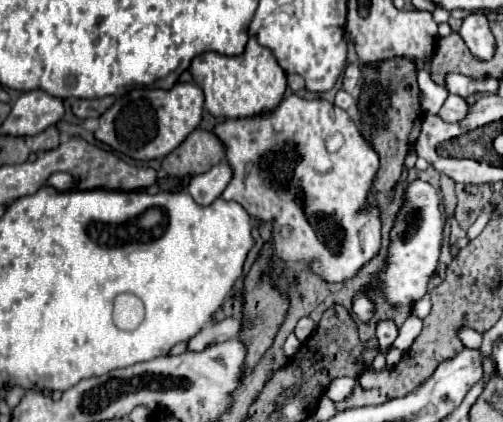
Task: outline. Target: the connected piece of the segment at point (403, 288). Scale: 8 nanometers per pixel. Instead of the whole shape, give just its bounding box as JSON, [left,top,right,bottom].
[352,178,446,324]

